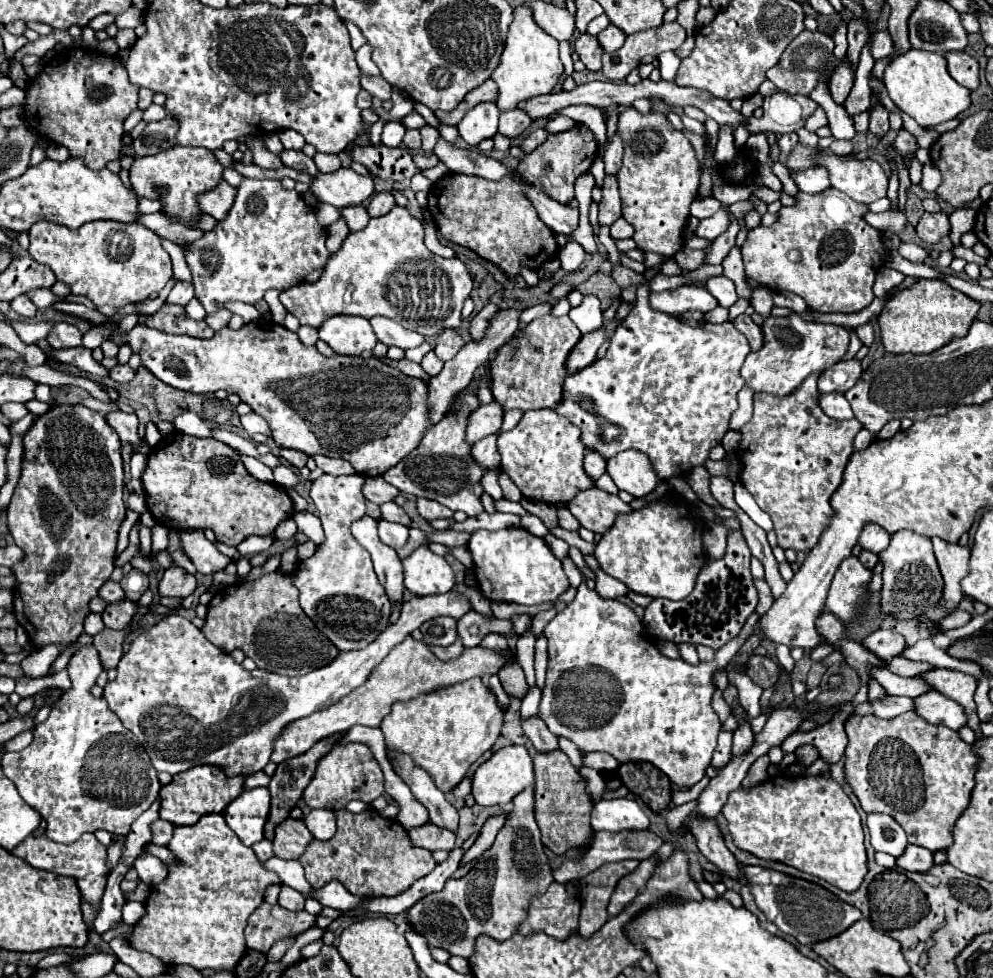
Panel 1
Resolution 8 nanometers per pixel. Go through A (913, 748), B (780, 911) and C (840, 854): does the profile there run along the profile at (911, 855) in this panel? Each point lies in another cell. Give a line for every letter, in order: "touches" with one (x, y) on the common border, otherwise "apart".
A: touches (921, 846)
B: apart
C: apart

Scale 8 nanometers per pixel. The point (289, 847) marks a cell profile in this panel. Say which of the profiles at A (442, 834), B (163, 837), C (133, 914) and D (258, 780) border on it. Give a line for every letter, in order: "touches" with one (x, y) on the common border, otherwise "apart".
A: apart
B: apart
C: apart
D: apart

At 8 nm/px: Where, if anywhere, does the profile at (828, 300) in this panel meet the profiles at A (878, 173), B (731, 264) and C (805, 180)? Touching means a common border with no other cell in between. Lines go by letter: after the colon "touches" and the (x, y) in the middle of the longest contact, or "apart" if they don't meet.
A: touches (848, 196)
B: touches (743, 262)
C: touches (816, 192)

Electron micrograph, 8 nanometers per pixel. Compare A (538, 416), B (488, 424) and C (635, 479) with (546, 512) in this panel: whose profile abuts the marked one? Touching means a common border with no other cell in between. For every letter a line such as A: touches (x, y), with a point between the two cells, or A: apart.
A: touches (539, 500)
B: apart
C: apart

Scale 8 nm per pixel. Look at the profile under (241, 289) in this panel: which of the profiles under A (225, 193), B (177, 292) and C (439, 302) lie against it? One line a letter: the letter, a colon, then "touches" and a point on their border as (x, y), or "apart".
A: touches (232, 206)
B: touches (194, 289)
C: touches (292, 286)

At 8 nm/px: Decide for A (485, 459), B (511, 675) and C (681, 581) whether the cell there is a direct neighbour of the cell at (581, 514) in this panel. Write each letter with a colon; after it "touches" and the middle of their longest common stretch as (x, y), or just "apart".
A: apart
B: apart
C: touches (614, 519)

